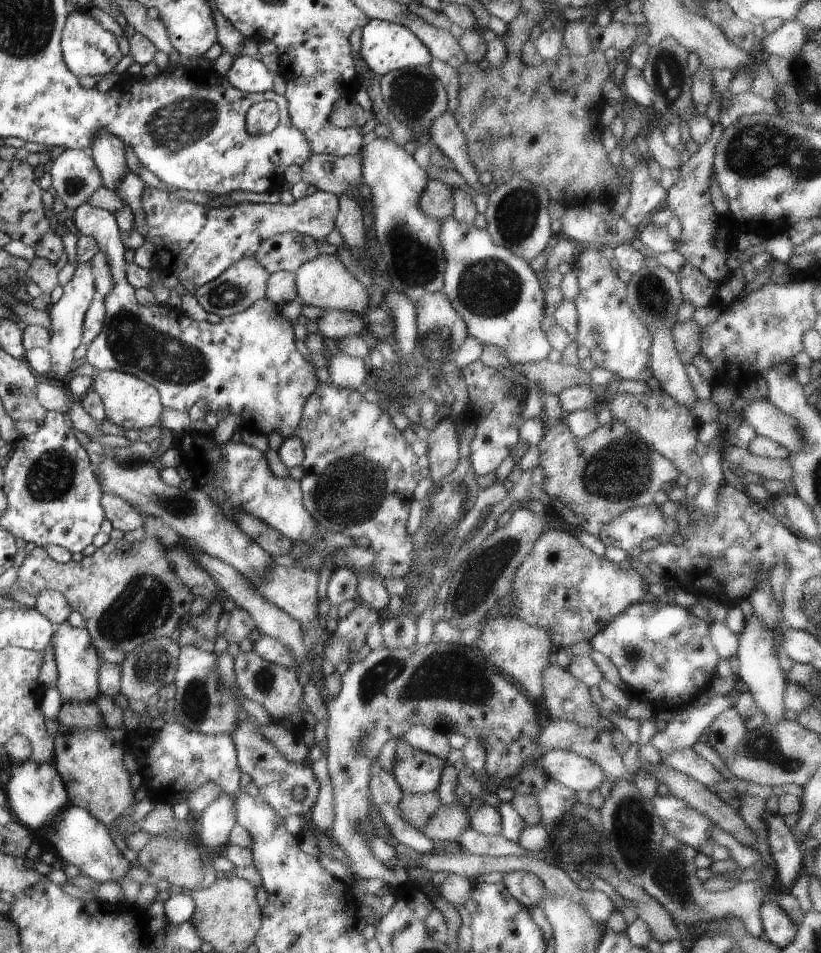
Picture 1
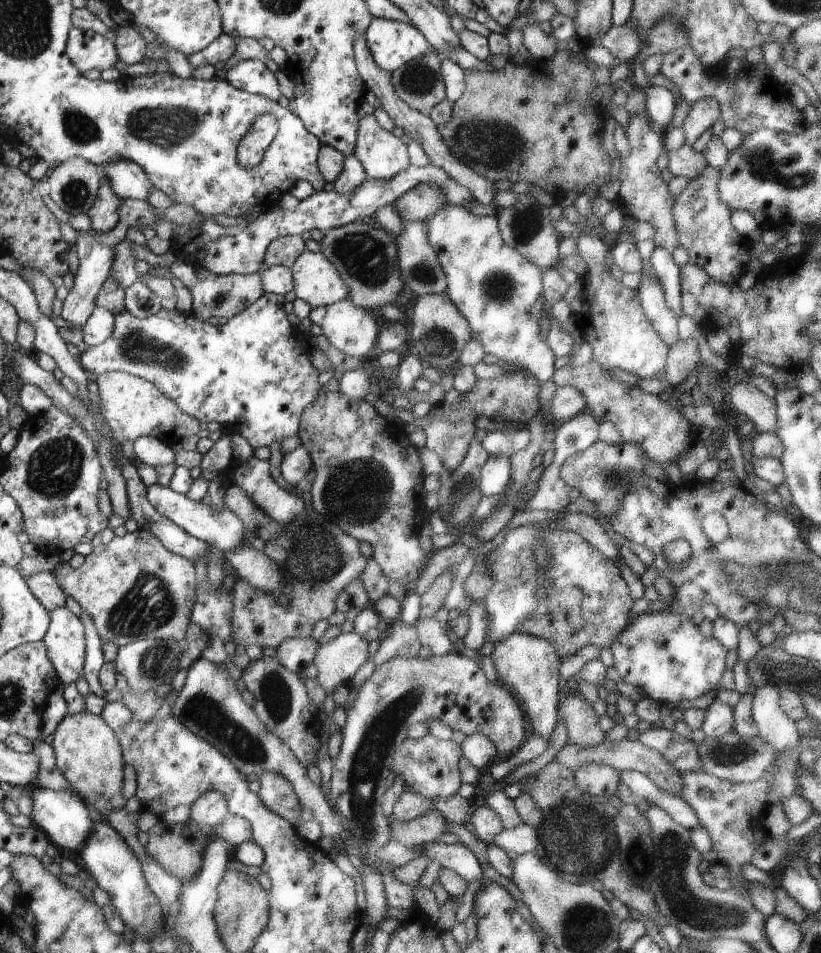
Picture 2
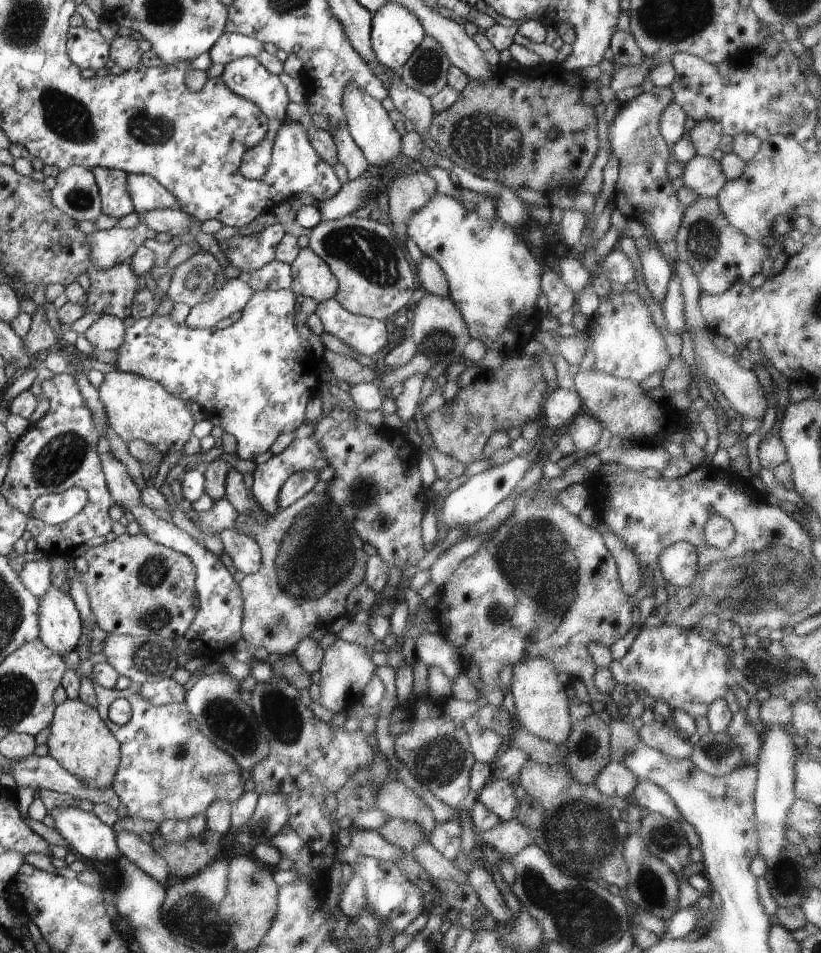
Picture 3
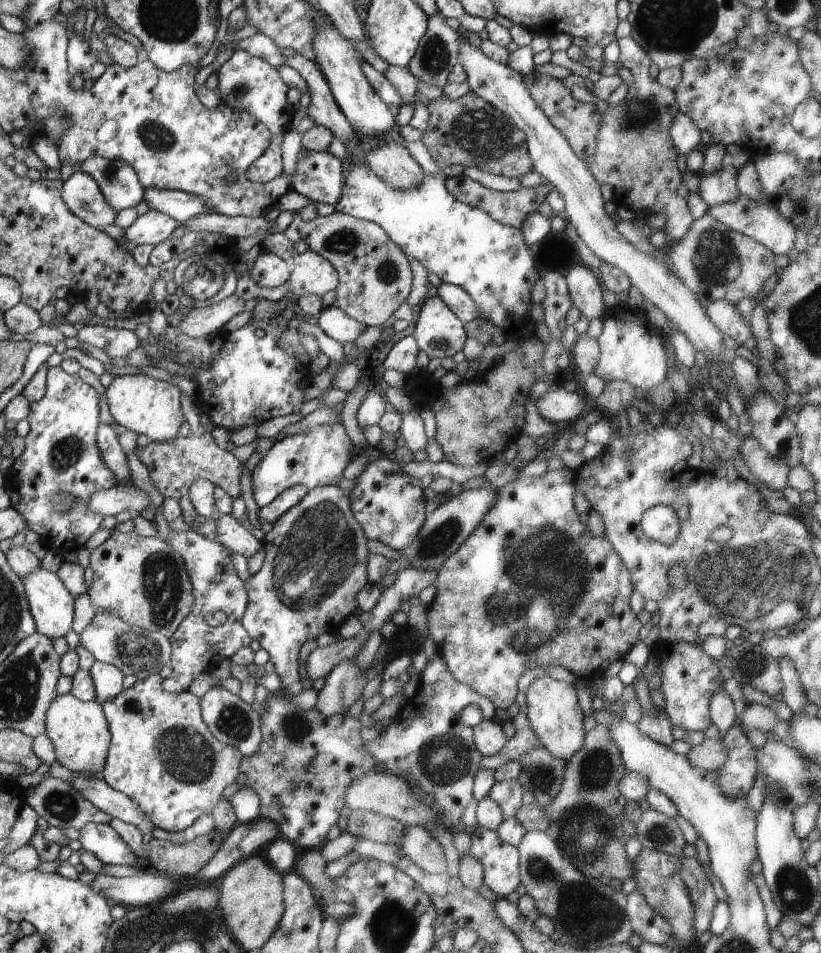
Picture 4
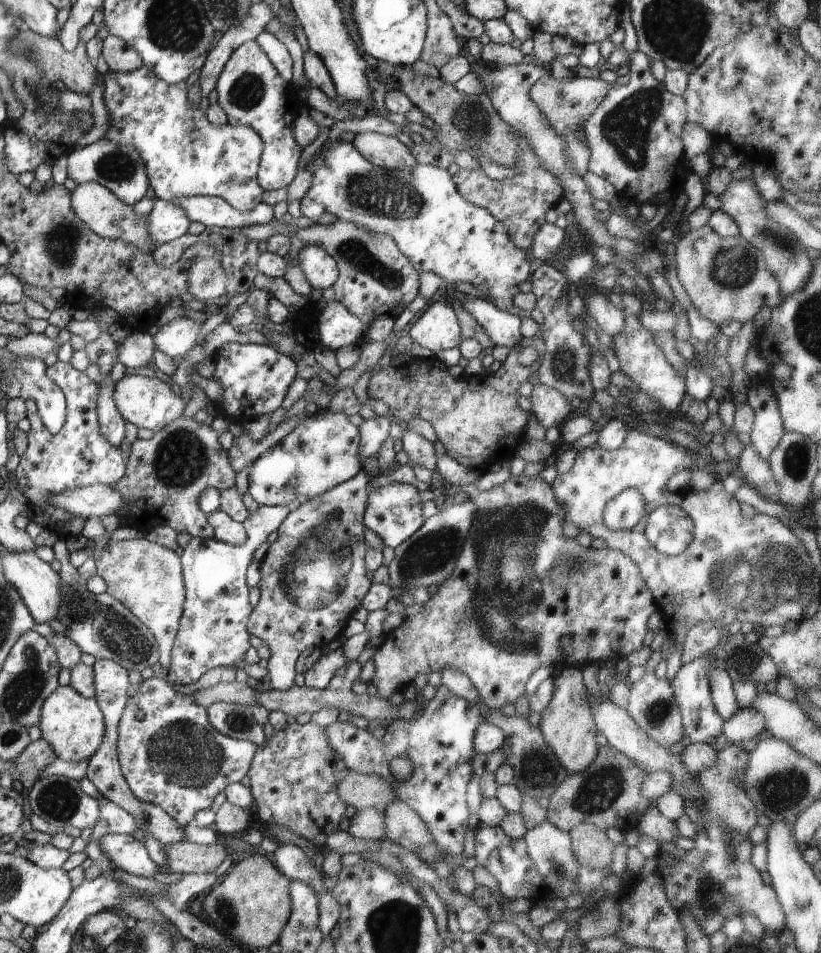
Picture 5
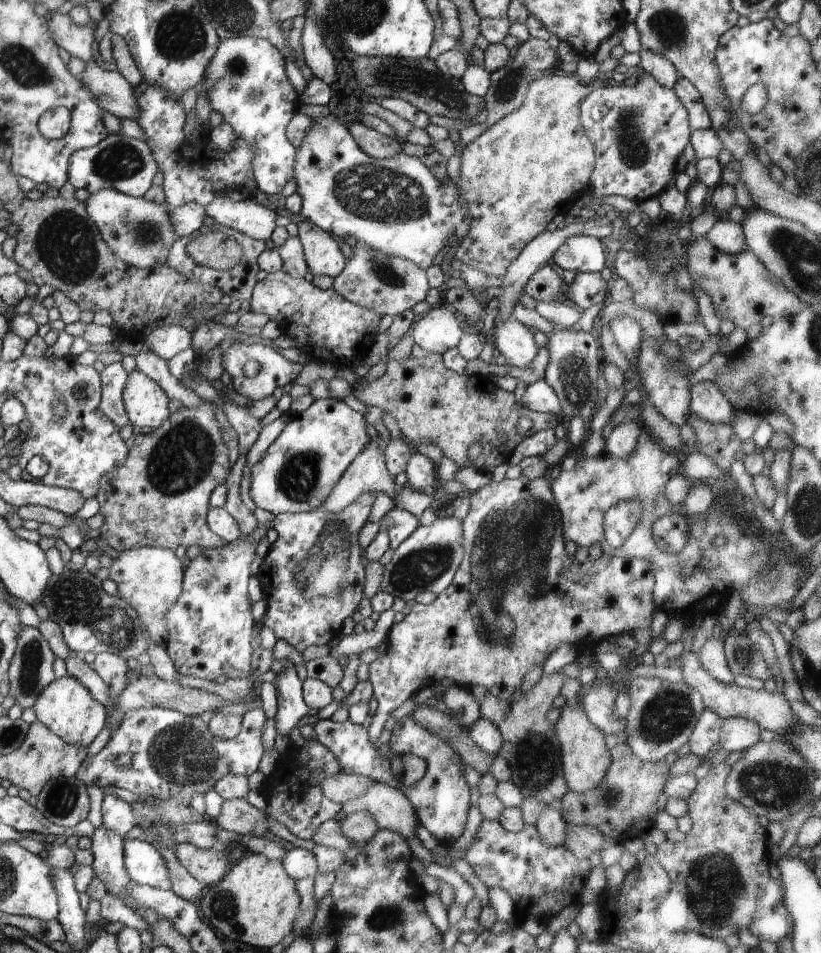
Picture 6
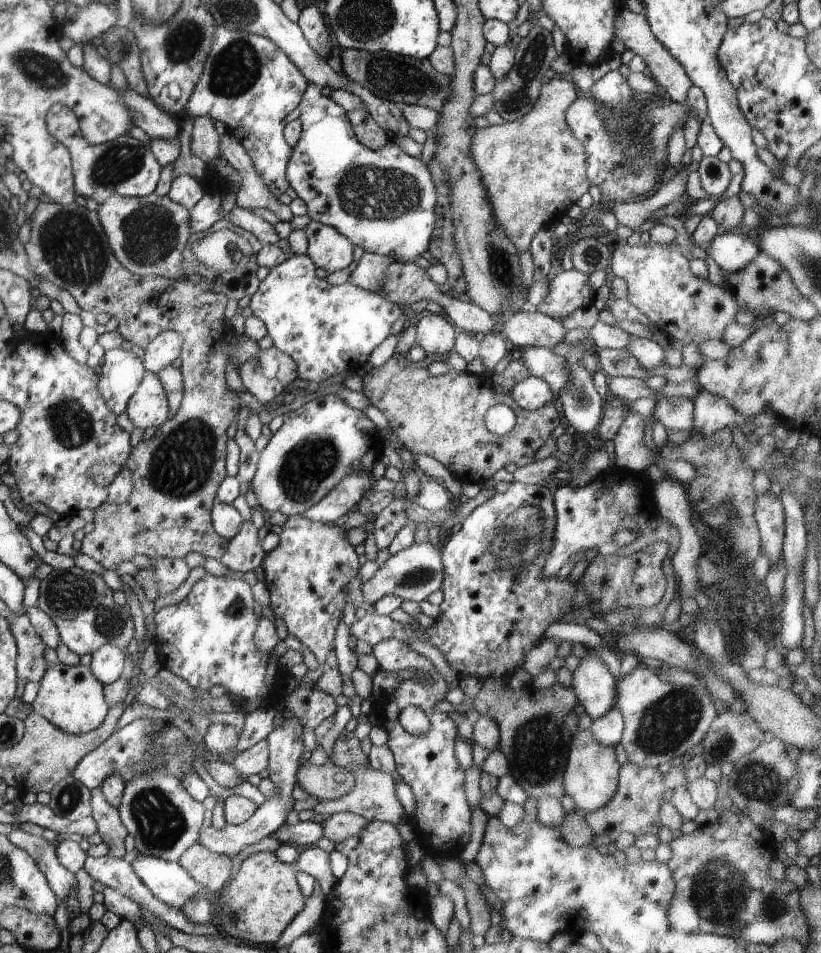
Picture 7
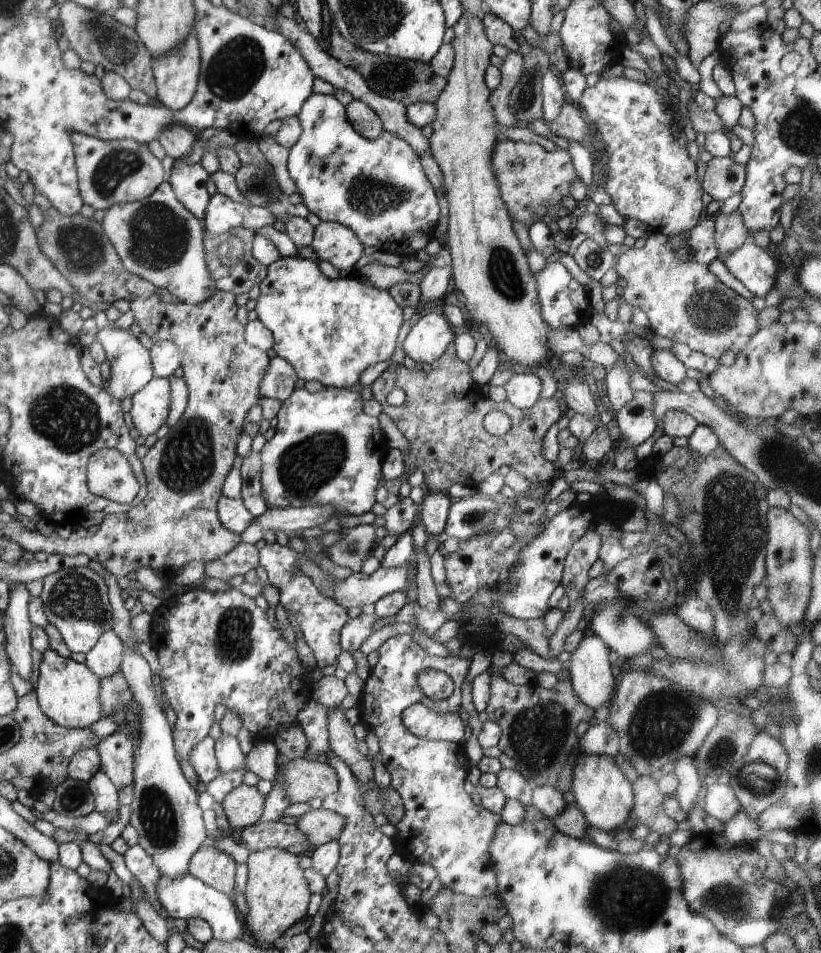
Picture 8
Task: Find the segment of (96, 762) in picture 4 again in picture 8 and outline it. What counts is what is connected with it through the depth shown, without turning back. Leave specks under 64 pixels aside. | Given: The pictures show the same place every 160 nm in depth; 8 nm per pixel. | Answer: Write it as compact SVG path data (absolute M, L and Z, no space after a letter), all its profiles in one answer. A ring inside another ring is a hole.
M48 648L43 652L38 670L39 676L33 691L42 712L50 720L63 727L83 729L103 717L101 679L86 666L86 663L76 664L74 660L66 660L57 651Z

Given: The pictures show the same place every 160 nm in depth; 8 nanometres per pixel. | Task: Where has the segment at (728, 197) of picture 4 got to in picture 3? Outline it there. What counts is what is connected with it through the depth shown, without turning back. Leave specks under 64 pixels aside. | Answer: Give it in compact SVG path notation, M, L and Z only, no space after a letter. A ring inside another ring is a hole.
M698 154L684 165L681 176L684 184L695 190L698 197L716 197L728 180L717 160Z

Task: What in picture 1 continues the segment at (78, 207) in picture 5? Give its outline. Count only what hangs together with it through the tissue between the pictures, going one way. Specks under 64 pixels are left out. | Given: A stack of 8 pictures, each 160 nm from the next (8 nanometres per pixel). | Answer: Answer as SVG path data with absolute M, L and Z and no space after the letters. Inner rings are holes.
M66 149L56 159L51 159L50 168L54 190L66 208L75 209L88 202L89 196L104 184L100 168L88 149Z

